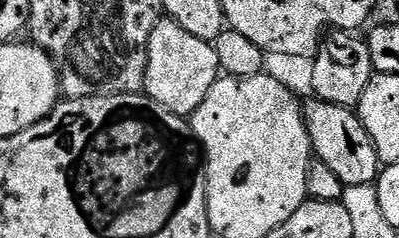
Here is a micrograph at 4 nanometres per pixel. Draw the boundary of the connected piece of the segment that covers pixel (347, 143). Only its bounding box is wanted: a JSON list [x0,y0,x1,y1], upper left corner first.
[304,100,381,185]

